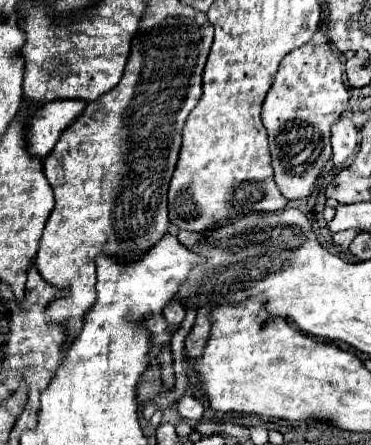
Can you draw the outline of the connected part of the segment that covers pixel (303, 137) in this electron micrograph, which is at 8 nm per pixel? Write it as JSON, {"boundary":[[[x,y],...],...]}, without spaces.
{"boundary":[[[317,31],[311,41],[285,55],[261,113],[269,133],[275,181],[285,197],[303,199],[315,189],[323,167],[331,159],[331,127],[343,117],[347,101],[341,61],[323,31]]]}

